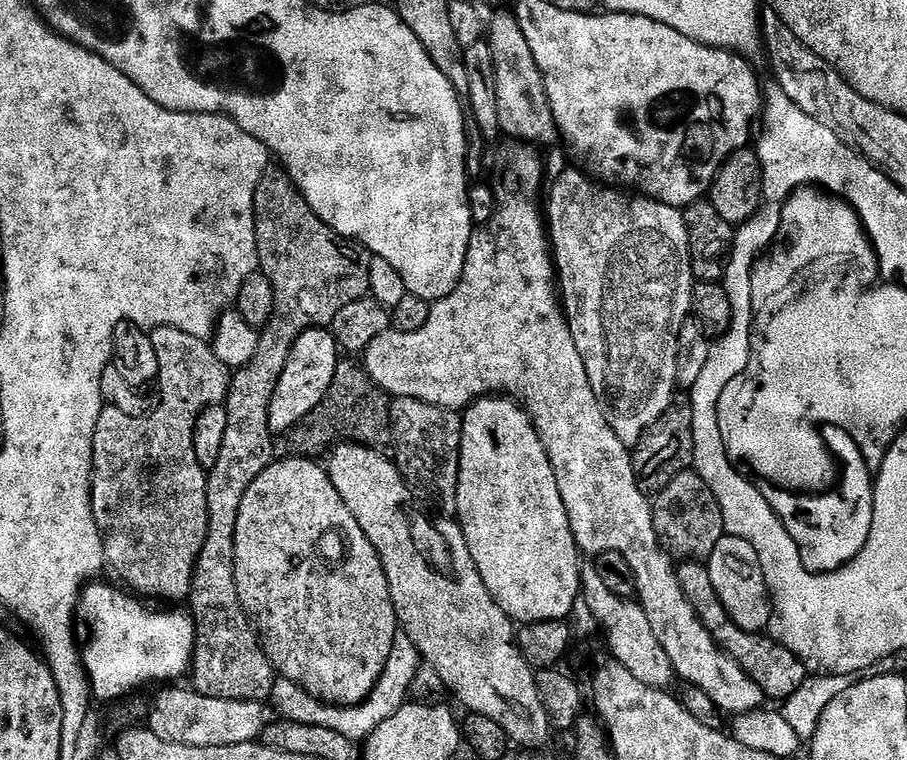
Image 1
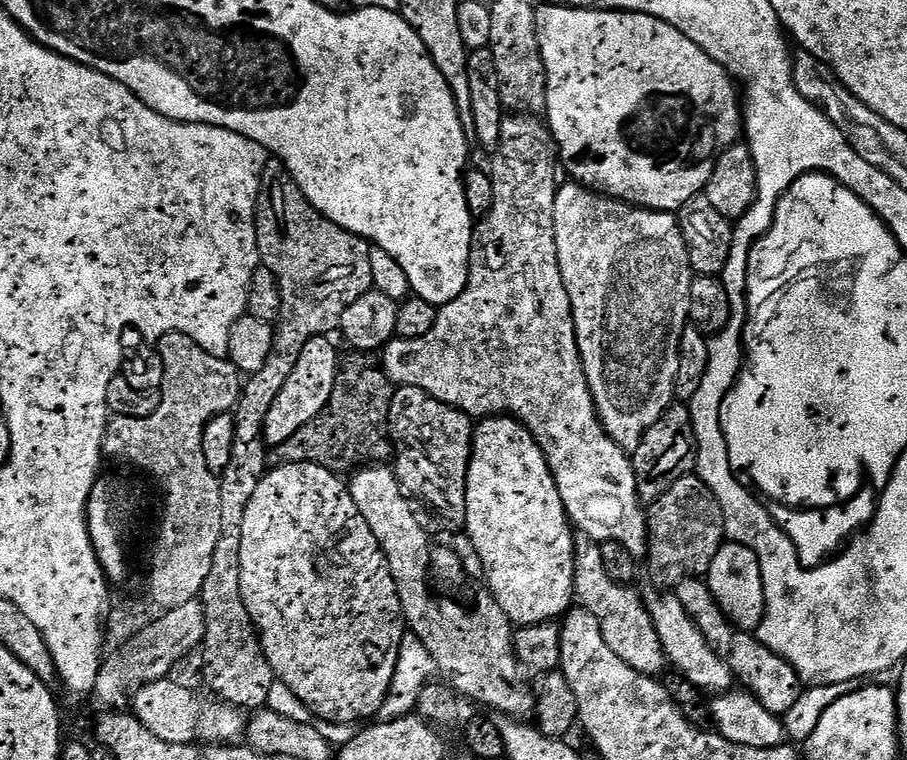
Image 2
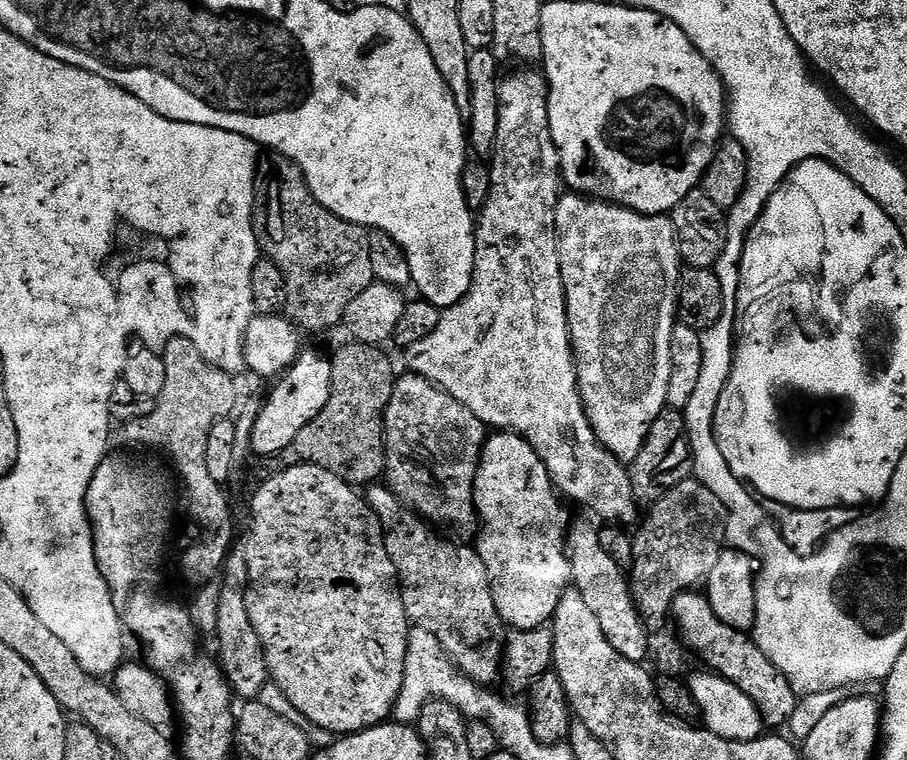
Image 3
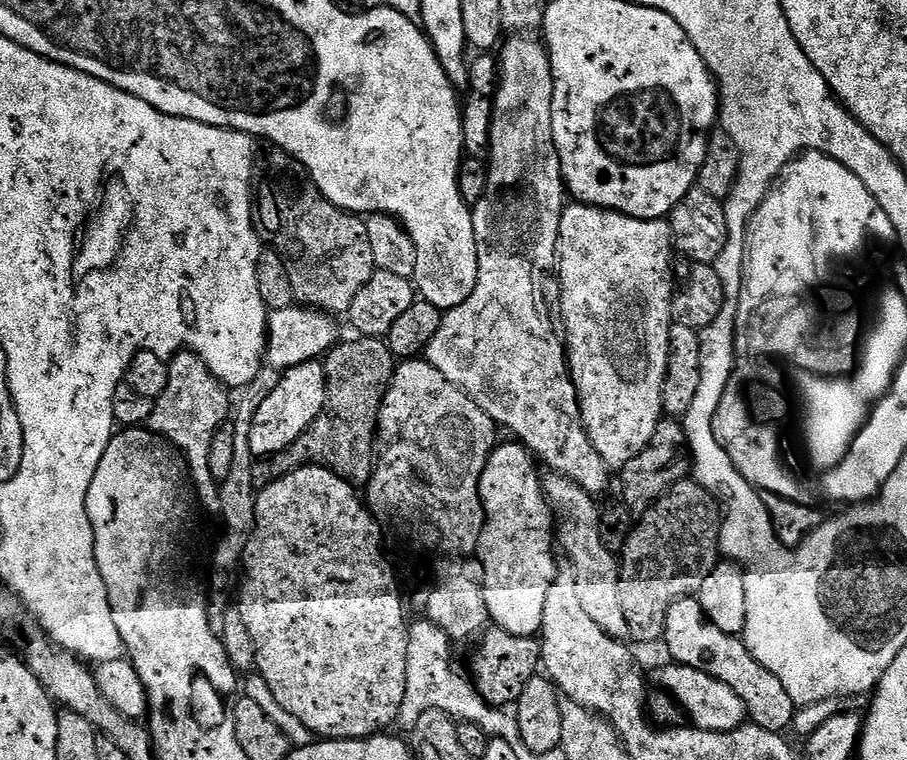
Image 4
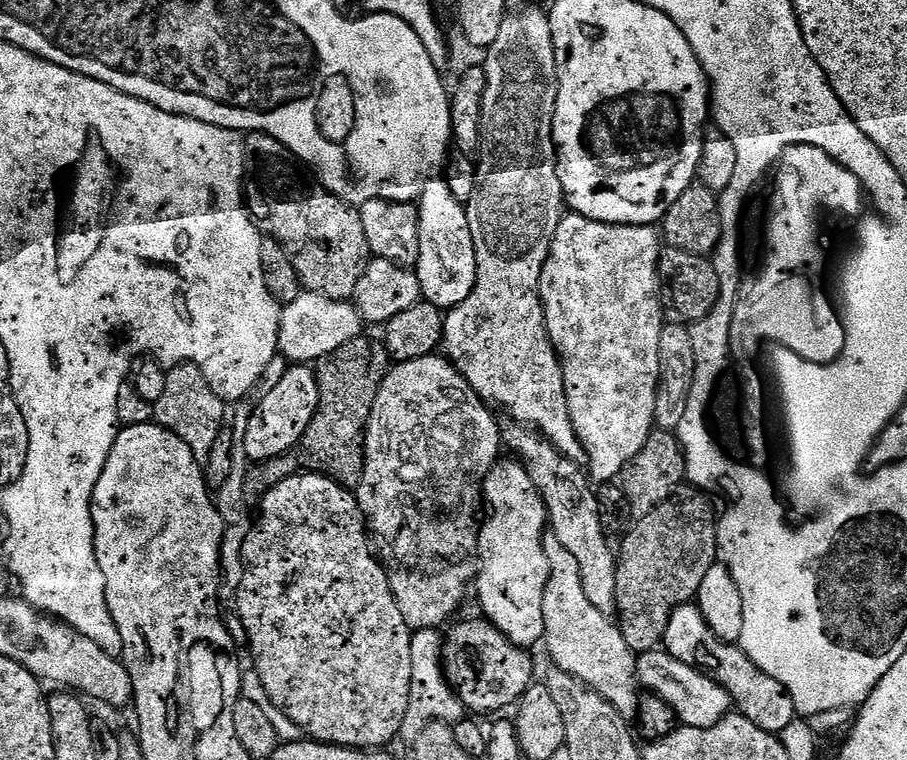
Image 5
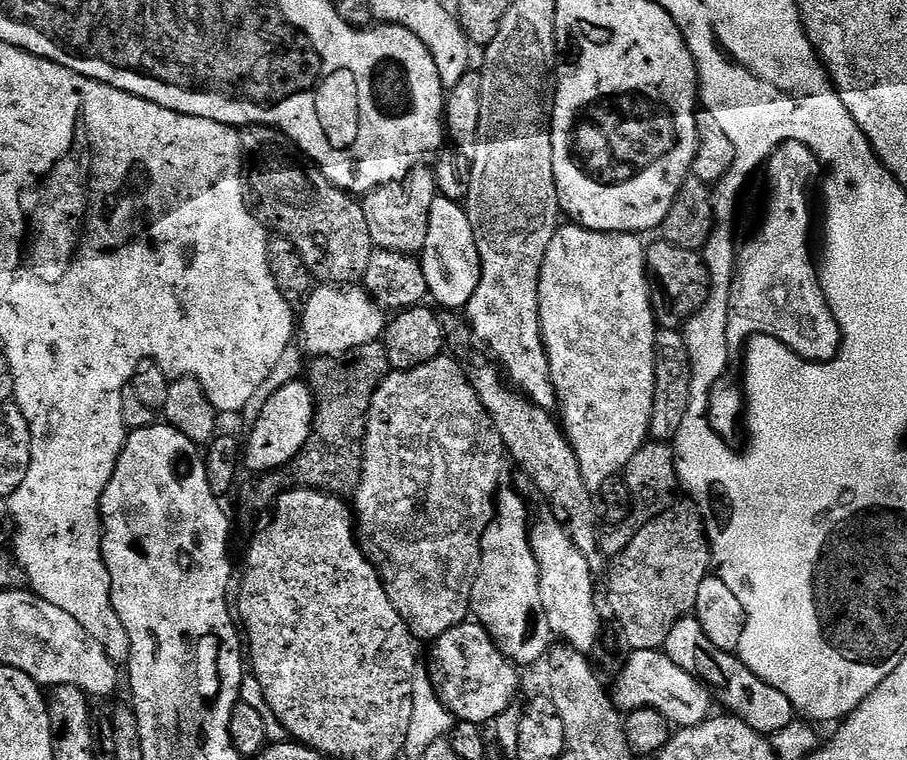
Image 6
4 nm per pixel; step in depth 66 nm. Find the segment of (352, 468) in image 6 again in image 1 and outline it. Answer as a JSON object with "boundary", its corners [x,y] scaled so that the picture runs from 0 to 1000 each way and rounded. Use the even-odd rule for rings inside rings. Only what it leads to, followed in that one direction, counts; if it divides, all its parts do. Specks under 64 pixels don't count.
{"boundary":[[[379,471],[370,480],[368,503],[351,534],[312,575],[313,589],[322,603],[353,603],[376,582],[423,592],[434,579],[432,533],[427,516],[411,503],[396,478]]]}

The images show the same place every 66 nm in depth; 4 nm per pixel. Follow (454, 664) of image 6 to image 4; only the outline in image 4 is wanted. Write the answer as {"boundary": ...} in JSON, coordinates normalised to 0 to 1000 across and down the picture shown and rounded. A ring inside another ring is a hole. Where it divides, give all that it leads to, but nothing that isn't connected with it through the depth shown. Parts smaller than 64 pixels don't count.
{"boundary":[[[541,825],[533,836],[534,847],[526,855],[518,883],[521,900],[539,930],[560,932],[568,928],[584,897],[595,882],[599,863],[595,842],[590,838],[562,836],[548,825]]]}

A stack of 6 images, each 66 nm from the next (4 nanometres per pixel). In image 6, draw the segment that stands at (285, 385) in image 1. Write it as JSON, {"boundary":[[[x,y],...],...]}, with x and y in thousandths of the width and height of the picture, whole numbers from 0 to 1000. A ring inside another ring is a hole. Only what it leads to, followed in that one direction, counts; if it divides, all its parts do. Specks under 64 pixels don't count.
{"boundary":[[[327,499],[313,508],[291,534],[281,543],[282,554],[278,558],[278,570],[273,584],[267,589],[267,611],[275,622],[290,624],[303,621],[322,609],[337,587],[344,570],[344,551],[348,547],[348,528],[344,525],[344,512],[334,499]]]}

